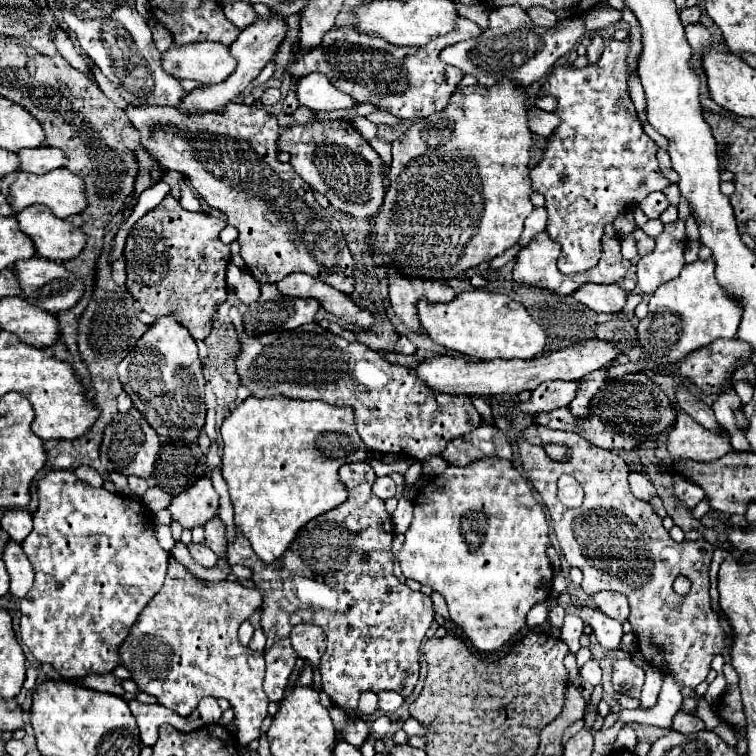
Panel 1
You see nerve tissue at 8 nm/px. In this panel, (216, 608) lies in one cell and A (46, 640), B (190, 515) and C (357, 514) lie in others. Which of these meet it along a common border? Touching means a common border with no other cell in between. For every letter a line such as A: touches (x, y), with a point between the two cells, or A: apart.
A: touches (142, 610)
B: apart
C: touches (264, 677)

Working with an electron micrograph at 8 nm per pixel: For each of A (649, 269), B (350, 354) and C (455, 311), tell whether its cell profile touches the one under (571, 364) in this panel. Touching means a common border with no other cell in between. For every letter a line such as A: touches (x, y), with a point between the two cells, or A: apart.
A: apart
B: touches (436, 393)
C: touches (509, 358)

